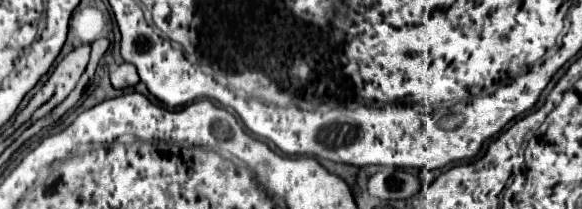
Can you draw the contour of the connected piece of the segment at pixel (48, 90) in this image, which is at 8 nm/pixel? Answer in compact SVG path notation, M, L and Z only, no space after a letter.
M81 45L77 49L73 49L53 71L53 75L49 77L49 81L41 87L41 91L33 97L33 101L29 103L29 115L39 109L43 103L47 103L51 99L51 109L57 107L59 103L63 103L67 99L67 95L75 89L75 85L79 83L87 63L89 63L89 53L91 53L91 45Z

